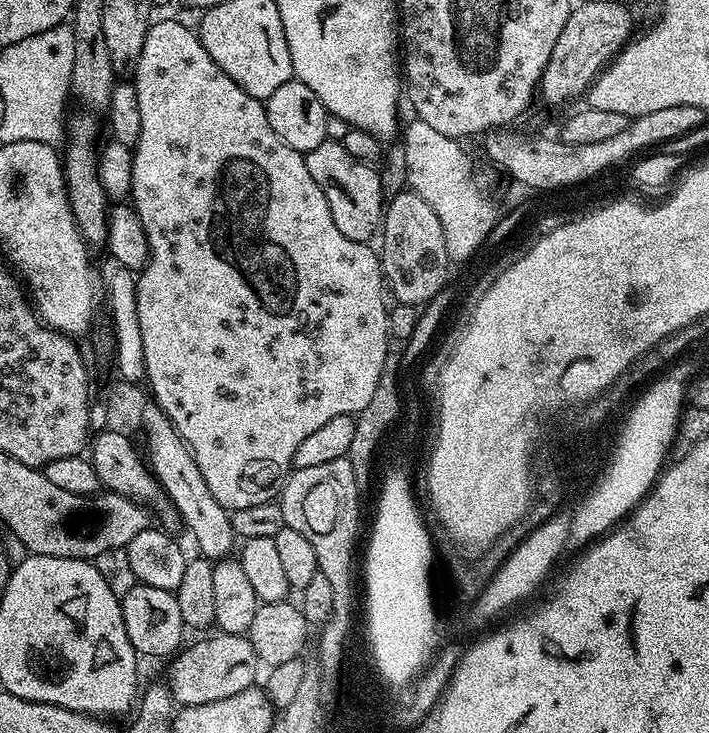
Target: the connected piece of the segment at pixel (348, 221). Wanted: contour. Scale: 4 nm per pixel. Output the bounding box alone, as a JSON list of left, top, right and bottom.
[304,138,386,244]

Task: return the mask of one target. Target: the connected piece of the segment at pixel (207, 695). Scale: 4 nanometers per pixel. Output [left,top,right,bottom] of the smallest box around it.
[166,635,258,706]

